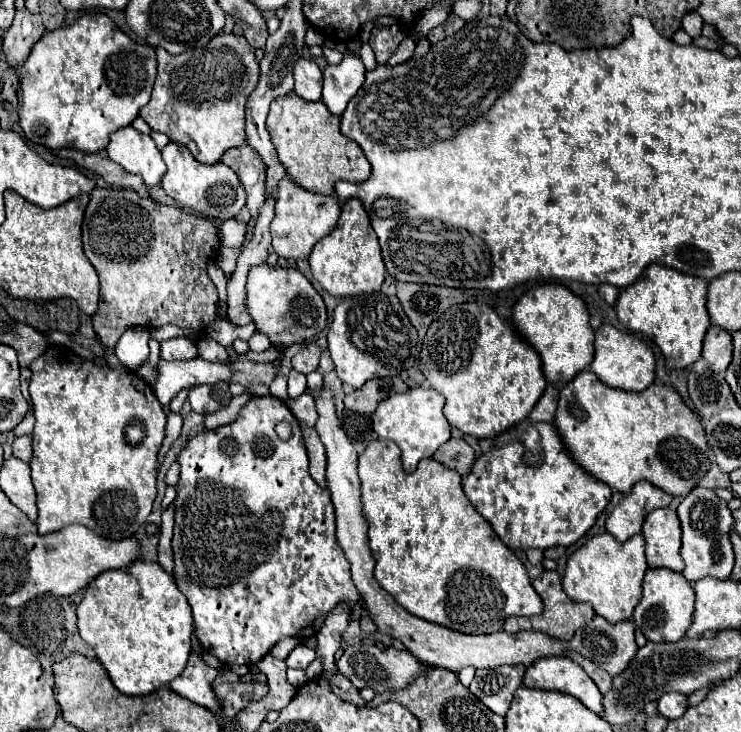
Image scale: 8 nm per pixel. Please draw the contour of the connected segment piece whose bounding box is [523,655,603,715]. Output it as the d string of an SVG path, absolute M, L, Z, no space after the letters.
M543 657L531 663L525 671L523 685L531 689L547 689L547 691L561 691L577 697L585 707L603 715L603 697L593 679L581 669L579 663L571 661L569 657Z

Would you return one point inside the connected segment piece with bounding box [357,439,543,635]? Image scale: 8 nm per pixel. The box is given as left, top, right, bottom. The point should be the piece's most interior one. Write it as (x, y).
(435, 555)

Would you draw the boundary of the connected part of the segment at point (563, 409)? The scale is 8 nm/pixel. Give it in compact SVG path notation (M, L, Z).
M591 369L575 375L559 393L555 427L573 459L611 489L629 493L637 481L649 481L669 495L687 495L709 471L705 429L681 395L663 383L641 393L611 389Z

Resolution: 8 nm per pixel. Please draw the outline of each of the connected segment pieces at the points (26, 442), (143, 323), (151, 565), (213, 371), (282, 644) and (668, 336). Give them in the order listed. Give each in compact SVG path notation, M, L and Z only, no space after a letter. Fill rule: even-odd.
M29 435L15 437L15 441L13 441L13 455L19 457L21 461L25 461L25 463L31 461L33 451L31 451L31 437Z
M97 187L91 191L91 201L85 209L85 219L82 223L82 242L83 249L87 259L91 261L91 265L95 267L97 275L99 275L99 283L101 283L101 299L99 299L99 309L93 315L93 327L95 333L101 337L103 345L107 345L109 349L113 349L119 341L119 337L123 335L123 331L127 327L161 327L167 323L179 325L179 327L189 327L193 329L197 335L203 333L203 325L209 325L211 321L215 321L217 317L217 289L213 285L213 281L209 279L205 267L209 265L209 261L215 259L215 249L219 247L219 229L209 221L209 219L201 219L197 215L189 215L185 211L181 211L175 205L165 205L165 203L157 203L153 199L141 199L135 191L131 189L115 189L115 187Z
M137 559L135 563L99 573L85 589L81 603L77 605L77 627L81 637L93 647L97 659L107 669L113 685L123 695L149 695L155 689L161 689L171 679L183 671L189 653L191 653L191 635L193 635L193 617L187 597L177 589L173 577L155 561Z
M201 357L191 361L157 361L157 379L153 383L155 395L163 407L169 407L171 397L183 387L195 387L201 383L227 381L231 369L227 363L209 363Z
M287 637L287 639L281 639L269 653L273 655L273 657L277 657L277 659L287 659L287 655L291 653L291 649L293 647L297 647L299 645L299 639L295 639L295 637Z
M649 265L635 283L621 291L615 309L619 323L625 329L649 337L661 349L669 369L685 369L701 357L701 343L709 329L705 297L705 279L683 275L665 265Z

